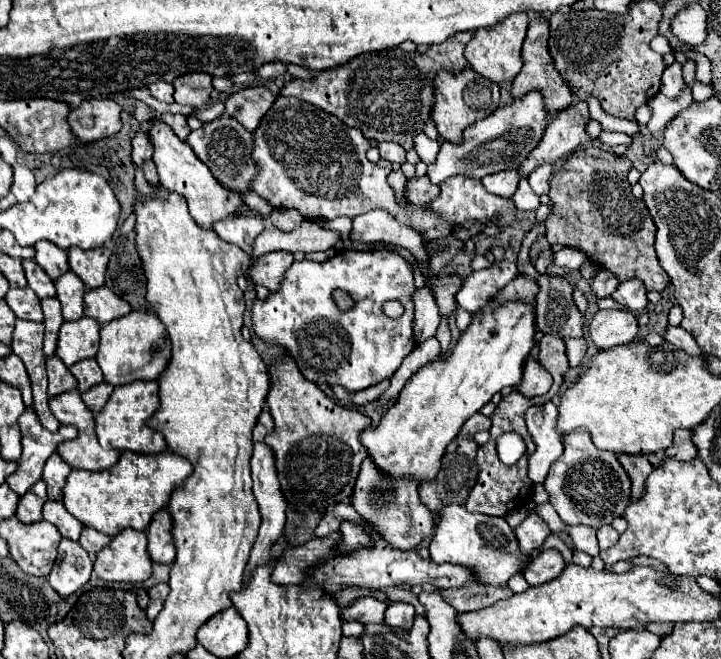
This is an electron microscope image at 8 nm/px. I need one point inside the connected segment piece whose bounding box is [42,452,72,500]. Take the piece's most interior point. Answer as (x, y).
(56, 471)

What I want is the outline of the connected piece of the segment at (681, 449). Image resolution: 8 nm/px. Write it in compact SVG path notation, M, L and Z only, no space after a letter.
M680 428L674 432L674 444L666 450L666 456L676 460L694 460L698 456L698 450L692 442L692 430Z

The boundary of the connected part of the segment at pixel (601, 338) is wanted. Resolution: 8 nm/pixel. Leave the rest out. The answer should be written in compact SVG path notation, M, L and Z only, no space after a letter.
M598 310L590 322L592 342L600 350L630 344L638 334L638 320L628 310Z

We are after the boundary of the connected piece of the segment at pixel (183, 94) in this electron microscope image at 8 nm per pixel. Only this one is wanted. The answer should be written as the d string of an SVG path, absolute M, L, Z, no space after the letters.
M192 72L178 76L174 82L174 100L178 104L186 104L192 108L202 108L206 106L210 92L212 92L212 76L204 72Z

